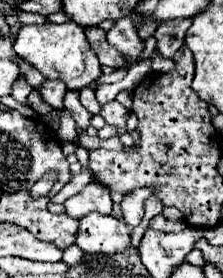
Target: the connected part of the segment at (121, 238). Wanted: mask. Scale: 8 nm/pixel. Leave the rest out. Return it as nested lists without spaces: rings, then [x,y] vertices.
[[[88,214],[80,220],[78,246],[86,254],[118,254],[132,246],[128,224],[114,216]]]

